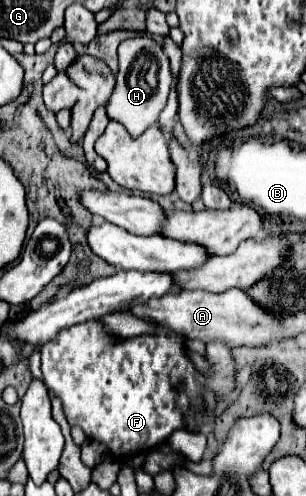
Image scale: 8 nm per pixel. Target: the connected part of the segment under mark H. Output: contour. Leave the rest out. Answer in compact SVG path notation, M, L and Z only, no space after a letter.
M150 36L124 40L118 48L118 56L120 70L116 74L116 88L106 104L106 114L110 116L110 120L124 124L132 138L138 138L146 128L158 124L158 114L166 106L168 90L172 86L170 64L164 50Z

